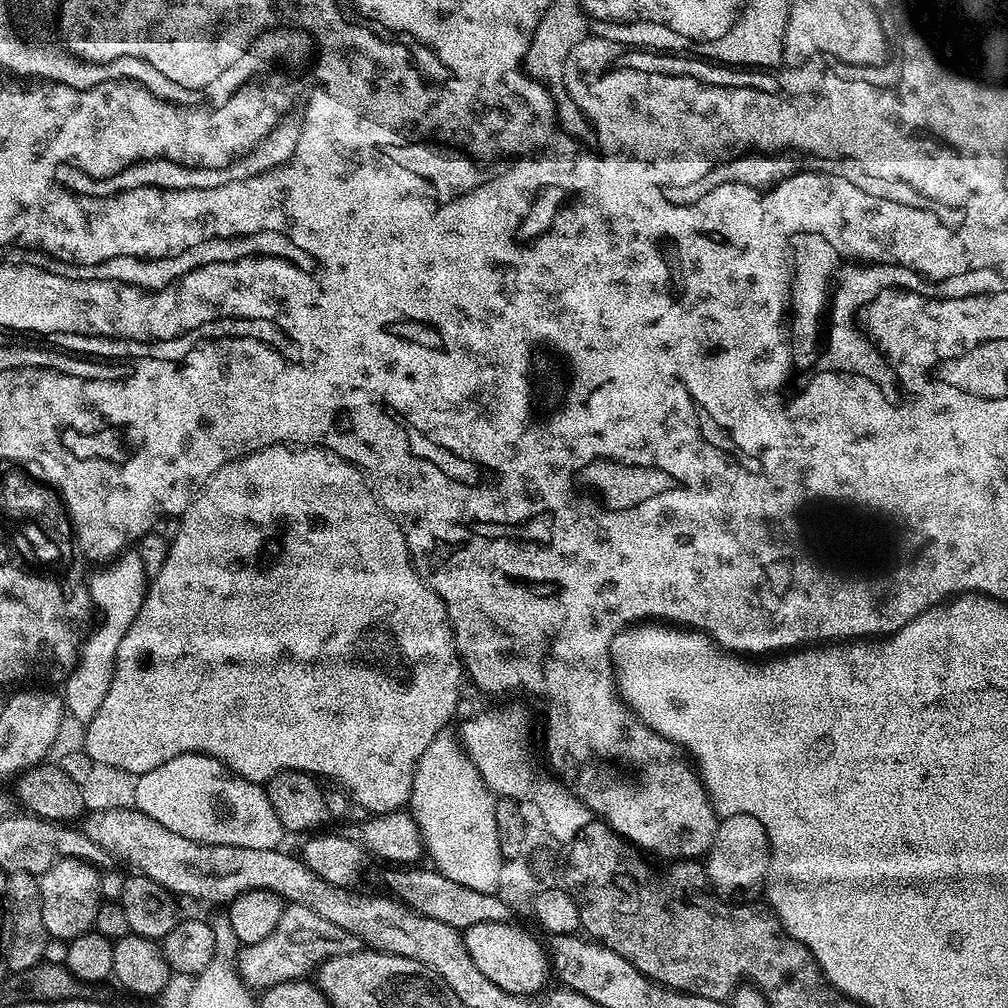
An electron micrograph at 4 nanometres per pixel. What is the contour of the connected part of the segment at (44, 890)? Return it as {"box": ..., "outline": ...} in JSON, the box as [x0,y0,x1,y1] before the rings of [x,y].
{"box":[40,860,100,942],"outline":[[[59,860],[40,877],[40,897],[42,898],[42,922],[53,941],[67,942],[78,938],[83,932],[93,931],[100,896],[100,876],[97,865],[84,860]]]}

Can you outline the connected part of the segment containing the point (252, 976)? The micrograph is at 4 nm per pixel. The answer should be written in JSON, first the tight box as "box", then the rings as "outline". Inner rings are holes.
{"box":[234,903,361,990],"outline":[[[285,903],[278,918],[278,926],[274,926],[274,930],[270,930],[262,942],[243,945],[236,953],[234,965],[245,987],[263,990],[282,982],[311,977],[328,960],[349,956],[361,951],[361,948],[357,936],[342,930],[342,926],[334,926],[334,922],[326,922],[322,914],[314,914],[314,910],[301,904]]]}

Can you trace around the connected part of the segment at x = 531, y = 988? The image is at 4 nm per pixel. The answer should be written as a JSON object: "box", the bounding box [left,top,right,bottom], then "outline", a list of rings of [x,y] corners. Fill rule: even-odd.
{"box":[462,922,550,998],"outline":[[[482,922],[465,928],[462,932],[464,945],[466,950],[470,950],[470,958],[474,958],[474,966],[478,966],[490,982],[502,986],[502,990],[513,992],[515,996],[528,998],[547,982],[550,956],[544,953],[543,946],[526,929],[512,923]]]}

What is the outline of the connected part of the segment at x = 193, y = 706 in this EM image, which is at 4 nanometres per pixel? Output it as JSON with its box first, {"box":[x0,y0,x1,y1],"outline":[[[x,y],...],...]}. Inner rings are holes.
{"box":[84,449,462,813],"outline":[[[266,449],[252,452],[249,456],[243,456],[237,460],[230,461],[222,470],[215,472],[210,478],[210,482],[194,498],[194,502],[184,511],[183,516],[179,517],[176,528],[176,537],[171,537],[166,562],[158,575],[151,577],[148,585],[148,591],[144,594],[142,610],[138,610],[138,618],[126,630],[126,638],[118,642],[118,654],[112,662],[112,681],[110,690],[106,690],[106,699],[102,701],[102,706],[98,706],[98,714],[85,727],[84,730],[84,747],[85,752],[92,760],[93,765],[105,764],[106,766],[116,767],[118,770],[132,772],[136,777],[143,772],[154,770],[170,758],[178,758],[184,754],[199,753],[201,756],[212,756],[213,759],[219,760],[229,773],[235,774],[239,779],[248,780],[251,784],[263,785],[274,774],[279,772],[307,772],[317,778],[323,778],[325,781],[333,780],[336,784],[341,784],[362,807],[365,813],[390,813],[399,812],[408,803],[408,795],[412,793],[412,779],[414,778],[416,764],[426,754],[426,746],[434,741],[439,732],[445,731],[449,727],[448,723],[452,720],[452,715],[456,712],[456,707],[460,704],[460,676],[462,680],[462,661],[460,653],[456,651],[456,640],[452,637],[452,624],[448,620],[448,611],[443,602],[424,585],[424,581],[416,574],[416,569],[412,567],[412,558],[408,555],[408,543],[406,538],[396,532],[396,526],[392,528],[392,523],[384,520],[380,516],[380,508],[372,504],[372,496],[360,488],[360,476],[352,472],[352,468],[344,468],[336,456],[326,456],[323,452],[304,452],[304,456],[288,456],[288,452],[268,452]],[[280,529],[287,529],[287,536],[284,537],[284,543],[288,545],[286,560],[274,562],[277,551],[277,539]]]}

